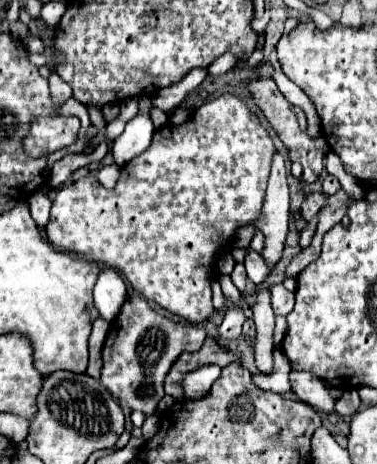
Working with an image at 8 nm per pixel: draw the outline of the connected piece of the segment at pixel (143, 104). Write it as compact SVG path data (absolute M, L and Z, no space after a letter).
M142 99L139 102L139 112L125 127L123 135L119 135L113 141L113 159L119 167L127 165L127 161L141 155L149 145L153 137L153 121L149 116L149 110L153 107L151 99Z

